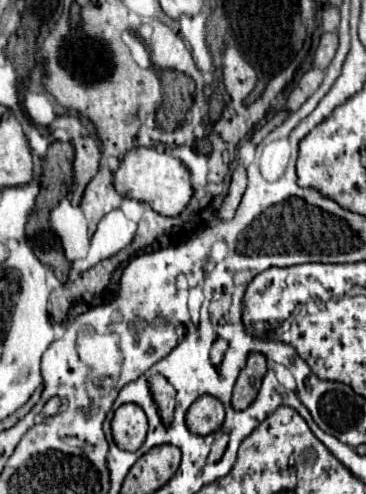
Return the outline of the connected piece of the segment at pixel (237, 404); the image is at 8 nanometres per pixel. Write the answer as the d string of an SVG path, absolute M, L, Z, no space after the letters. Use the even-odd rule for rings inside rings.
M252 353L246 361L246 367L240 371L240 377L238 377L236 387L234 387L232 407L236 411L244 411L254 403L266 371L268 371L266 357L262 353Z

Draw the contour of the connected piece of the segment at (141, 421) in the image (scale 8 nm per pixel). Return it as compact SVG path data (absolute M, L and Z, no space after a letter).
M128 403L116 409L112 419L112 433L120 449L136 451L144 443L146 431L148 431L146 415L138 405Z

